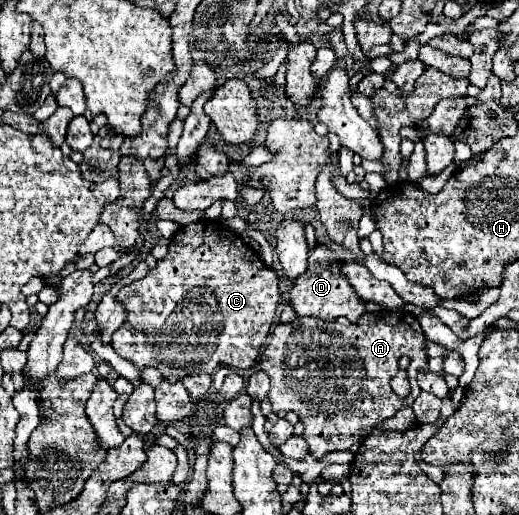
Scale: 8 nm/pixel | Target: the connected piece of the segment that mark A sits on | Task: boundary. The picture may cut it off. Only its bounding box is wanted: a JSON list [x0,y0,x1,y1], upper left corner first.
[259,309,427,459]

